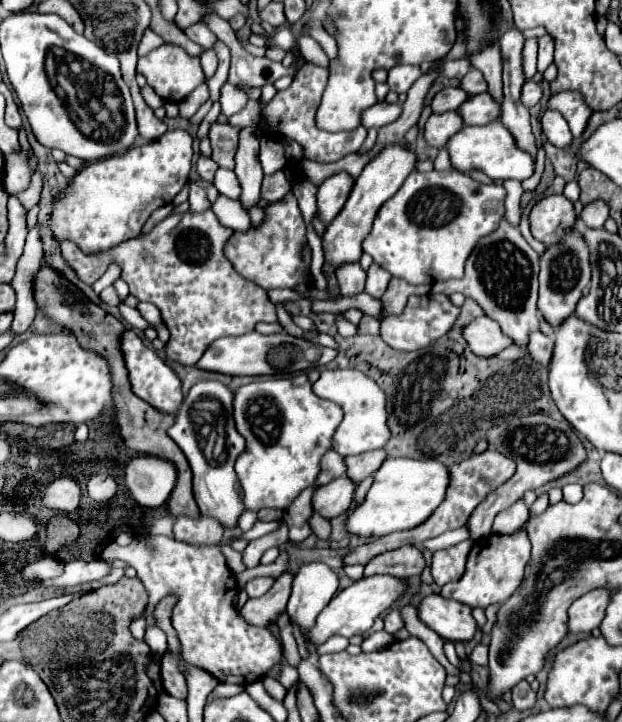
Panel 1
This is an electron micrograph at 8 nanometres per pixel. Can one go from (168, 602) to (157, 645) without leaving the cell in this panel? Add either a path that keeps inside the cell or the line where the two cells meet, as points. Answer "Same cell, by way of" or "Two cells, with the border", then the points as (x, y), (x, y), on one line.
Two cells, with the border (152, 623), (154, 625), (157, 625), (159, 628), (161, 628), (161, 630), (163, 630), (163, 632), (165, 632), (165, 634), (167, 634), (168, 649)

